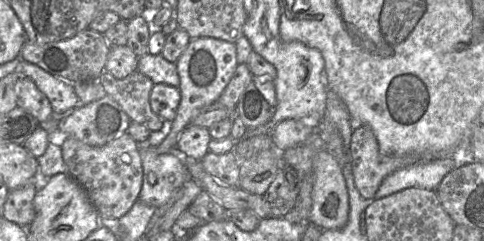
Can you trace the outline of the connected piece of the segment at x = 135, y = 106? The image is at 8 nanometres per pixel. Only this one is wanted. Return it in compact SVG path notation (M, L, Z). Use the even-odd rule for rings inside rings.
M136 70L123 79L116 79L103 71L98 82L130 121L145 126L150 132L165 131L168 124L155 115L150 107L149 96L154 83L147 76Z

